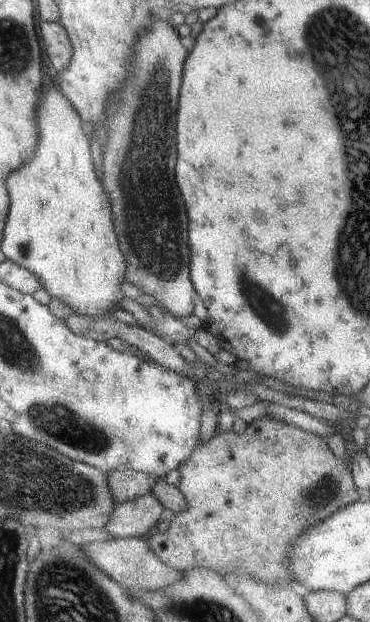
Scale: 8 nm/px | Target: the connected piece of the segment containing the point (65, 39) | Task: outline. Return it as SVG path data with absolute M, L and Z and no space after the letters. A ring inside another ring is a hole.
M40 21L42 42L45 52L56 72L66 70L74 56L71 36L68 36L67 28L62 23Z

